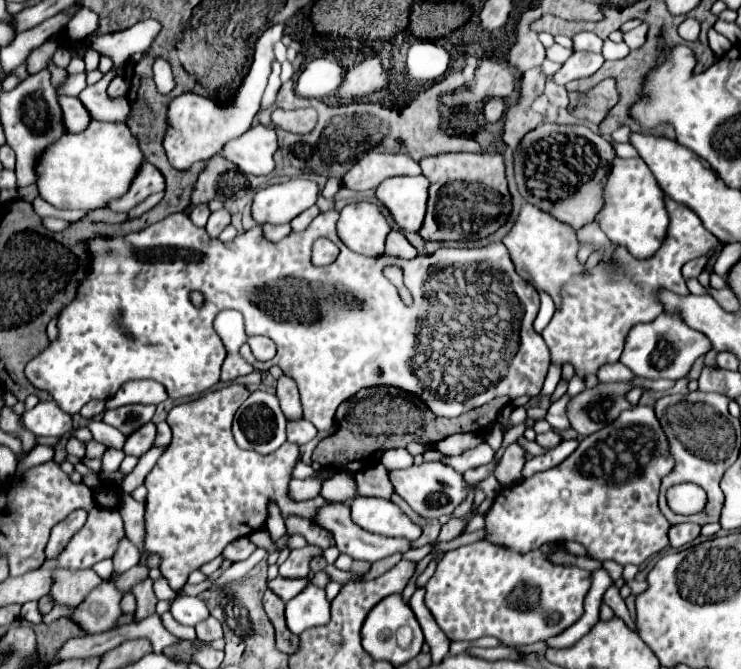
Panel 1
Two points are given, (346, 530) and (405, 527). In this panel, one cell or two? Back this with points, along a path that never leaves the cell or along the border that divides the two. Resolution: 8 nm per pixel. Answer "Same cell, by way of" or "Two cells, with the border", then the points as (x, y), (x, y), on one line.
Two cells, with the border (349, 503), (352, 521), (357, 523), (358, 527), (370, 533), (404, 538), (411, 541)

